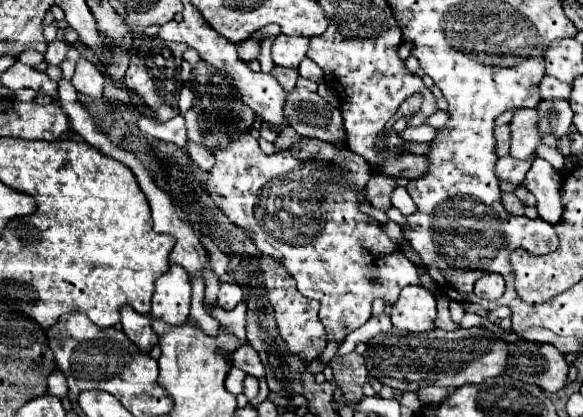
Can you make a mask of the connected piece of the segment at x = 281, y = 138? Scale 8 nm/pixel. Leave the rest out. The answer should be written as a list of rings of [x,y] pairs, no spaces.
[[[284,128],[280,134],[278,134],[278,140],[276,140],[276,150],[286,150],[286,148],[292,148],[292,144],[296,144],[300,140],[300,136],[292,130],[292,128]]]

